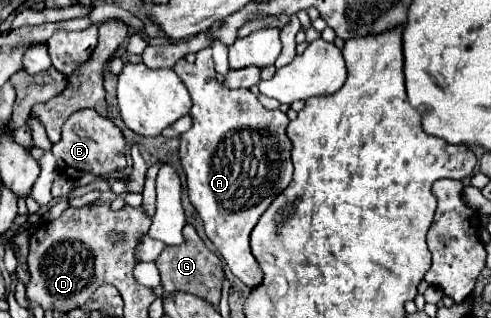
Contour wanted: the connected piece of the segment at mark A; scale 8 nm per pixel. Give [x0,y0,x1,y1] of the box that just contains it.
[173,48,293,288]

